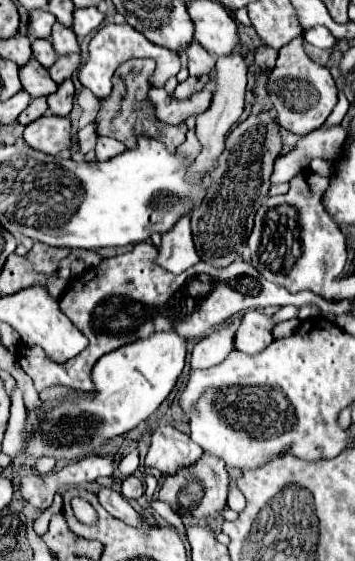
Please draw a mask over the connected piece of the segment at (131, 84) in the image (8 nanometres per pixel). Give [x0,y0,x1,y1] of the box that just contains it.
[95,58,187,152]

